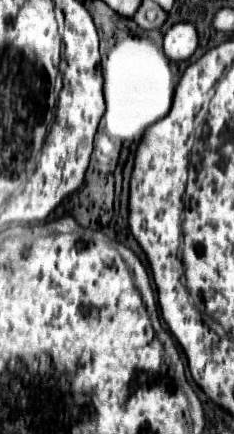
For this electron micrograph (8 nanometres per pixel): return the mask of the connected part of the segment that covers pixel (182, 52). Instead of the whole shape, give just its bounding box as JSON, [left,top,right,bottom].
[164,23,198,61]

